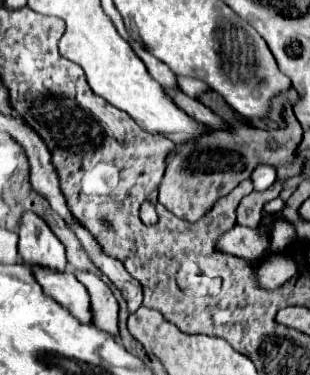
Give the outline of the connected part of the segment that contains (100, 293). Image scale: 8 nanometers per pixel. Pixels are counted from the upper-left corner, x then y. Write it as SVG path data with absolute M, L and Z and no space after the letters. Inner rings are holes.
M76 272L76 278L86 286L90 294L90 306L92 306L92 324L98 330L104 330L108 334L114 334L114 338L120 336L118 330L118 302L108 288L106 282L102 282L98 276L90 272Z

